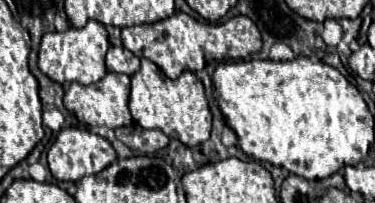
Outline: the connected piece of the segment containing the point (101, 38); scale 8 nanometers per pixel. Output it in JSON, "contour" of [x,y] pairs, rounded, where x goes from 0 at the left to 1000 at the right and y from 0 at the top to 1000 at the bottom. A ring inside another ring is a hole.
{"contour":[[[237,108],[227,138],[179,138],[173,158],[131,158],[109,197],[104,345],[157,414],[253,414],[285,365],[280,266],[291,236],[285,148],[275,118]]]}

